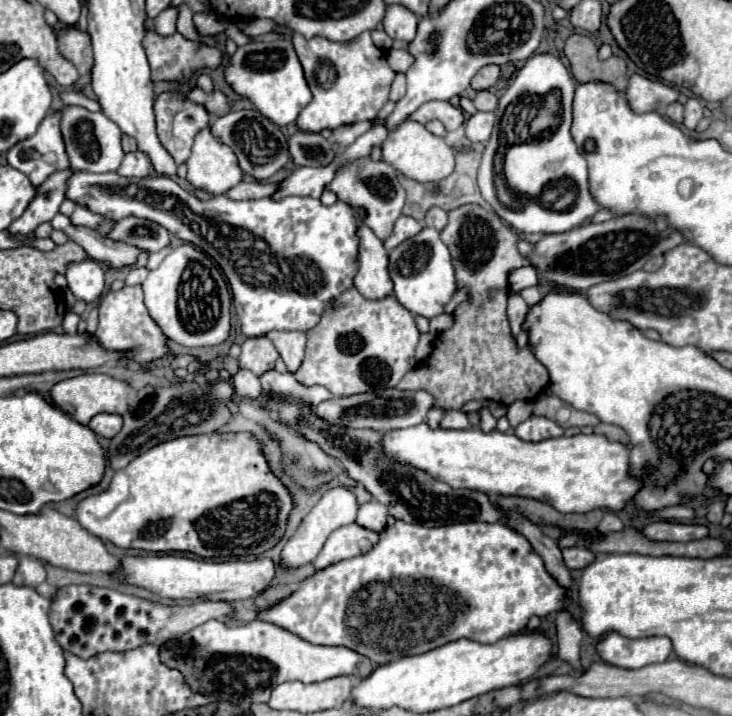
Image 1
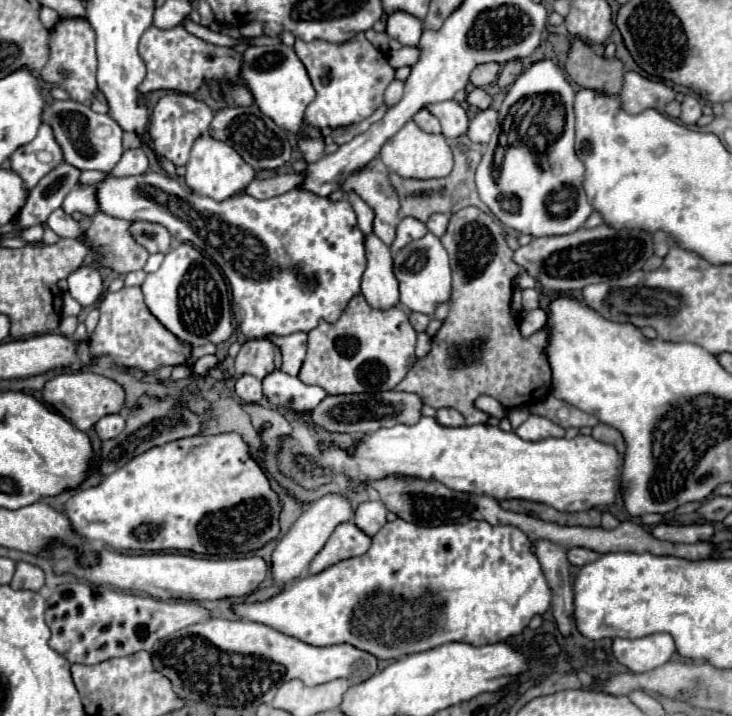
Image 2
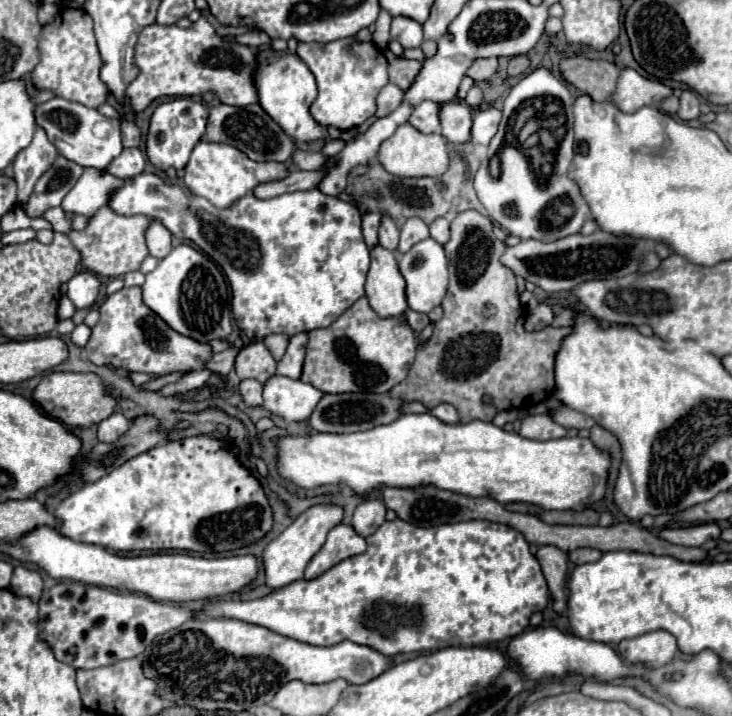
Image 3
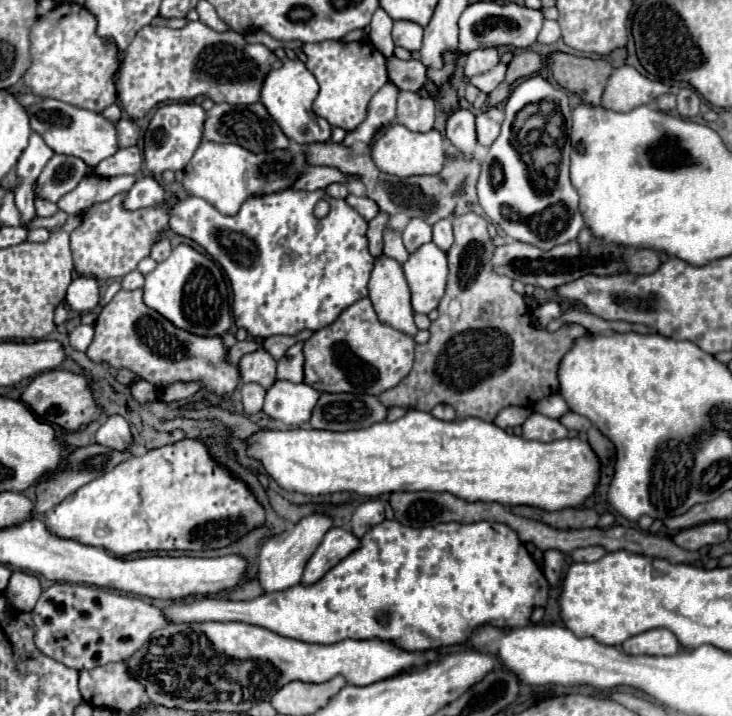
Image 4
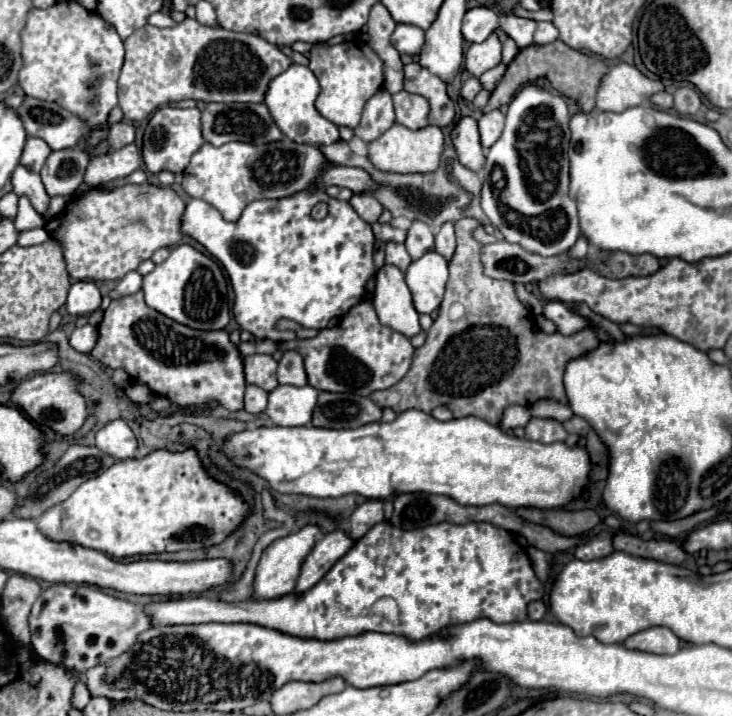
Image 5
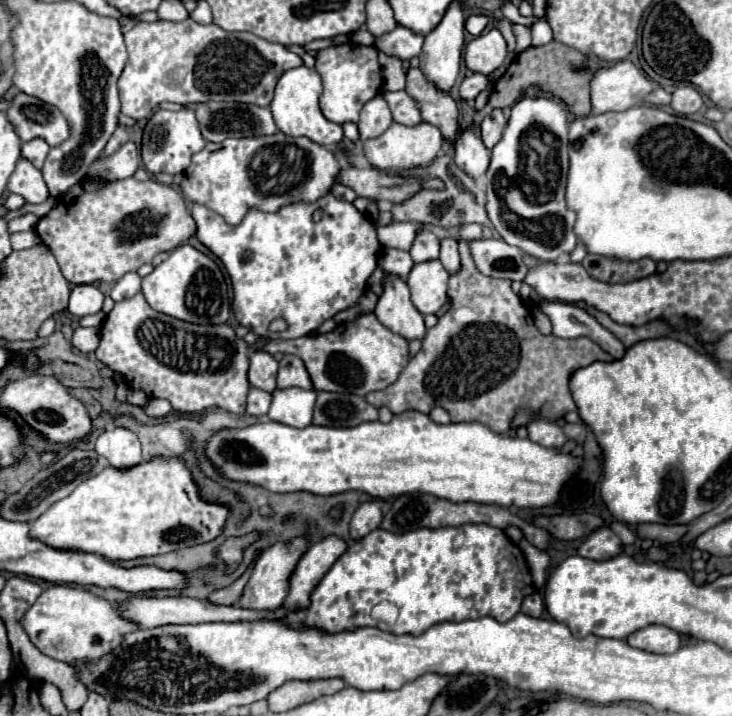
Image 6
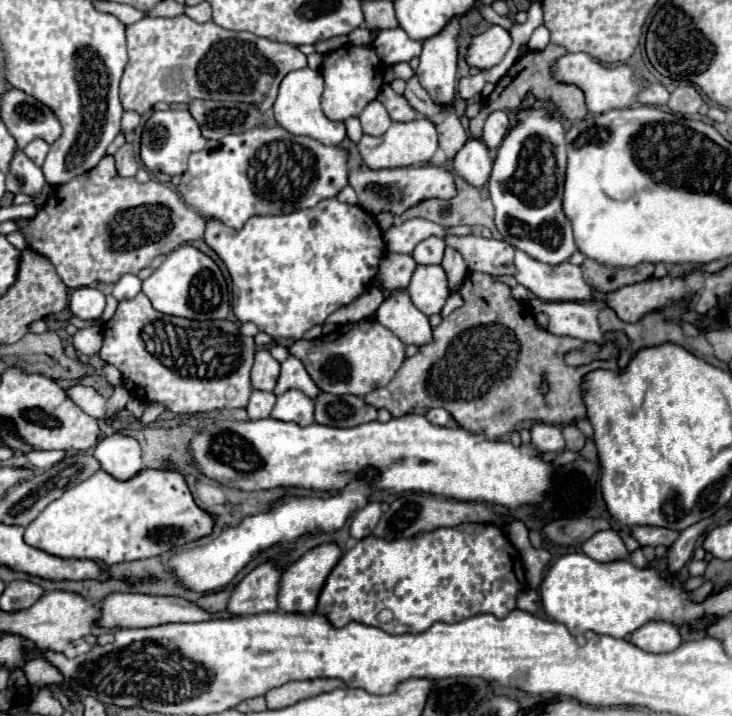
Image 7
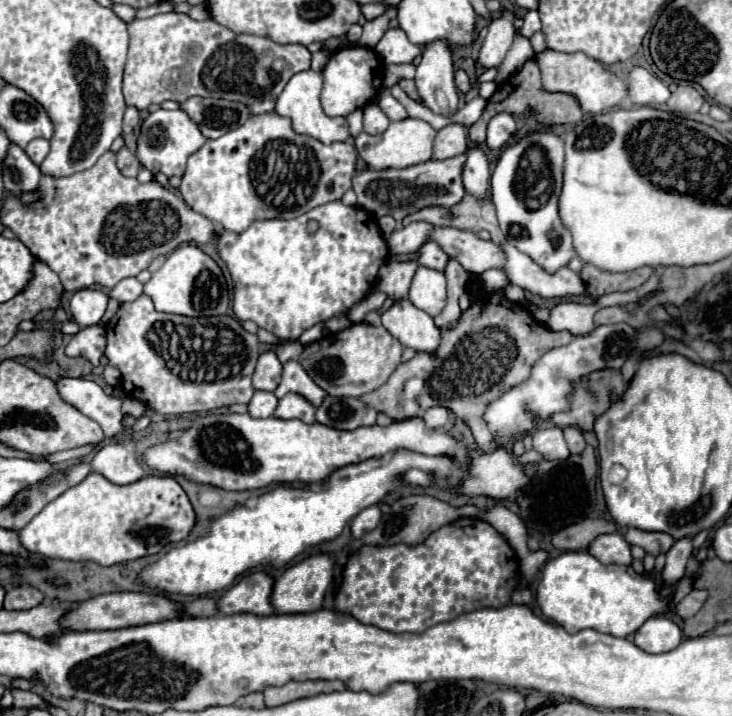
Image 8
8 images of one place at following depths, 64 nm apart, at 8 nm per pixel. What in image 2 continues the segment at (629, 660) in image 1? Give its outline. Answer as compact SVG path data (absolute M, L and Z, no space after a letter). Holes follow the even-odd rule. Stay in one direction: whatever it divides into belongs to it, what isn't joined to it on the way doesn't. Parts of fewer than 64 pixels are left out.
M650 634L636 640L616 638L610 646L610 656L632 672L648 672L662 666L676 652L670 634Z

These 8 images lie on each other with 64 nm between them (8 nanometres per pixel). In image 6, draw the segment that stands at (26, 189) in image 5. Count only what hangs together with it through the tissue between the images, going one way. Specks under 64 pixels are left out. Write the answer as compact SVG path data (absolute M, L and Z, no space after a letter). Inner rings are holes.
M24 158L18 160L18 164L8 180L8 190L14 194L20 194L30 204L42 204L48 198L48 188L44 184L40 170L36 170Z

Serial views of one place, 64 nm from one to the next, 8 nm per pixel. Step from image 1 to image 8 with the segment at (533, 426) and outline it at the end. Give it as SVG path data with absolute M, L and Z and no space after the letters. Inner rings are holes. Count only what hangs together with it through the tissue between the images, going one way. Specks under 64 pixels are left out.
M558 426L538 428L532 434L532 440L534 440L534 450L544 454L548 460L564 460L570 456L568 446L562 436L562 428L558 428Z

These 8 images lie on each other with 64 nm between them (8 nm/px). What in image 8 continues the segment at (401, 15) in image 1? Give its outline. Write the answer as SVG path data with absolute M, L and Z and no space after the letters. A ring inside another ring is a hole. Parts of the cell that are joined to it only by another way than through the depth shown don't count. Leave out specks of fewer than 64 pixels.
M390 28L376 44L374 52L376 56L380 56L382 64L402 64L412 62L422 52L422 48L418 44L412 44L402 28Z

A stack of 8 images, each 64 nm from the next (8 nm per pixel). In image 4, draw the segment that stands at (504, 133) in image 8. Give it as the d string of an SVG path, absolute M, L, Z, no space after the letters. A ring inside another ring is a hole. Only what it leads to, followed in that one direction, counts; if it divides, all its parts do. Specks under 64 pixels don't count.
M488 108L484 112L476 114L476 134L478 134L478 144L490 146L496 136L500 134L500 126L504 120L504 112L498 108Z

